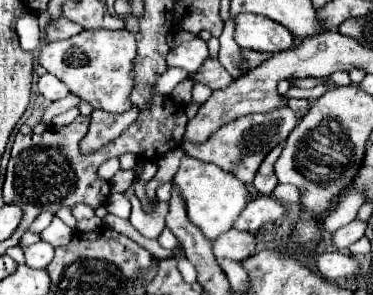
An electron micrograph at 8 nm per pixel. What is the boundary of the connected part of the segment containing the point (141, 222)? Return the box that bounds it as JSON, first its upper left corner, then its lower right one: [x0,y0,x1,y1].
[126,190,168,238]

